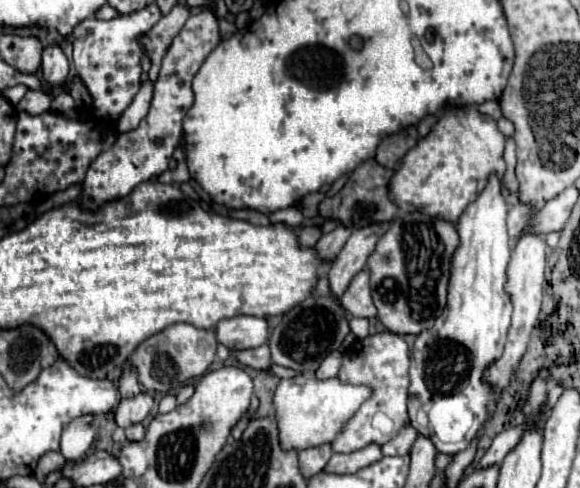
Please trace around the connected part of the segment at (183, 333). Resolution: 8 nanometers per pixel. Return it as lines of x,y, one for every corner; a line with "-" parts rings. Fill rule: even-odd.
180,322
146,338
146,342
142,342
138,350
134,350
134,354
128,358
128,366
136,368
138,380
148,392
158,390
164,394
178,394
186,380
208,372
210,364
216,358
216,348
218,340
214,330
202,330

